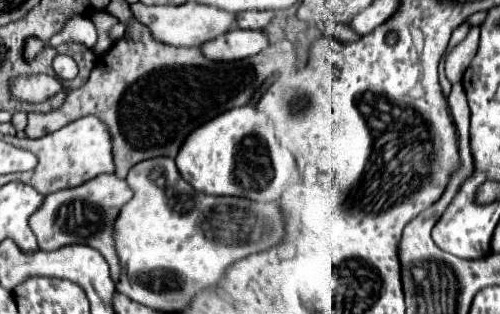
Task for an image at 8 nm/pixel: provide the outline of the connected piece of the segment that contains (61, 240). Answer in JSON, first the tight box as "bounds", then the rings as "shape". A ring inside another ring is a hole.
{"bounds":[29,175,133,279],"shape":[[[99,175],[79,187],[47,195],[41,207],[29,217],[29,227],[33,229],[39,247],[45,251],[55,251],[73,243],[83,243],[97,249],[109,263],[110,276],[117,279],[119,261],[113,247],[113,223],[121,207],[131,199],[131,195],[133,191],[129,191],[129,185],[123,179],[115,175]]]}

